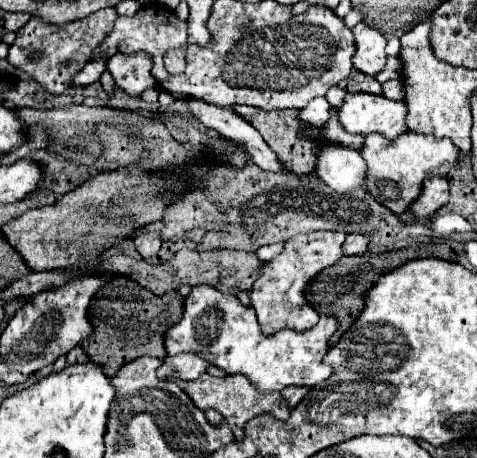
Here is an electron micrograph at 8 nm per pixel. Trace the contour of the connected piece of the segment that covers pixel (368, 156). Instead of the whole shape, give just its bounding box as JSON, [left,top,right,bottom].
[360,131,460,215]

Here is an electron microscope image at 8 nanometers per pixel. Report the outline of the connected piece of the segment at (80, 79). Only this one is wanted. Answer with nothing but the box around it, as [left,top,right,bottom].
[72,59,106,87]

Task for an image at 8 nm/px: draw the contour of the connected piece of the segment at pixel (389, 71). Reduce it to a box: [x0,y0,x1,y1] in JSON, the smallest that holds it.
[376,57,402,83]

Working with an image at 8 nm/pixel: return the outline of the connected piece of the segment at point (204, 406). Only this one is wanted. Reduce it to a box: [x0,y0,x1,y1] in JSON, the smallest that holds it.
[180,373,290,439]

